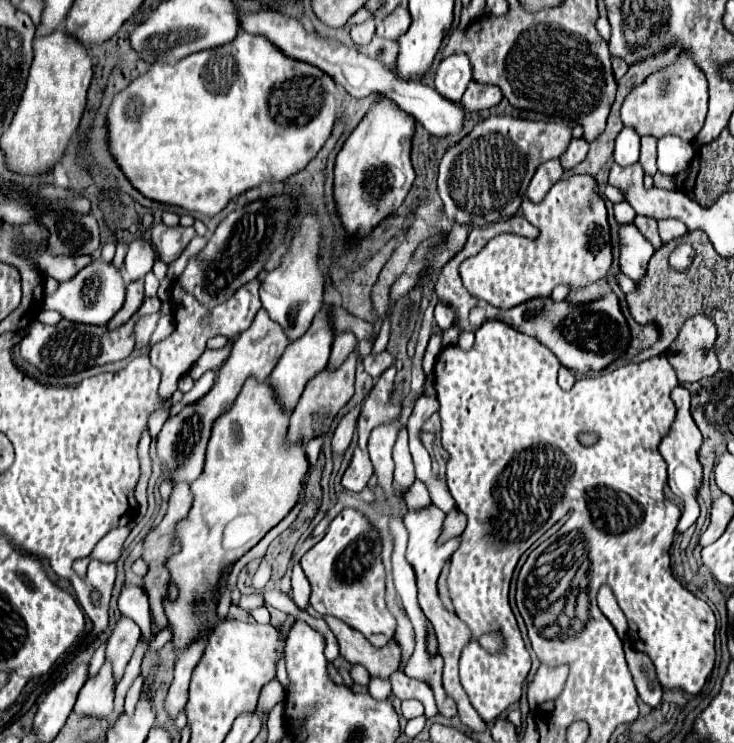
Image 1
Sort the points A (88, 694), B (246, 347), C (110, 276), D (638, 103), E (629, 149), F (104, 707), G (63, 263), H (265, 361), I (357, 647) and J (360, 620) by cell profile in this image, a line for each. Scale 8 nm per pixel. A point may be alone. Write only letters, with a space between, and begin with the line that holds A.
A F
B H
C
D
E
G
I
J

